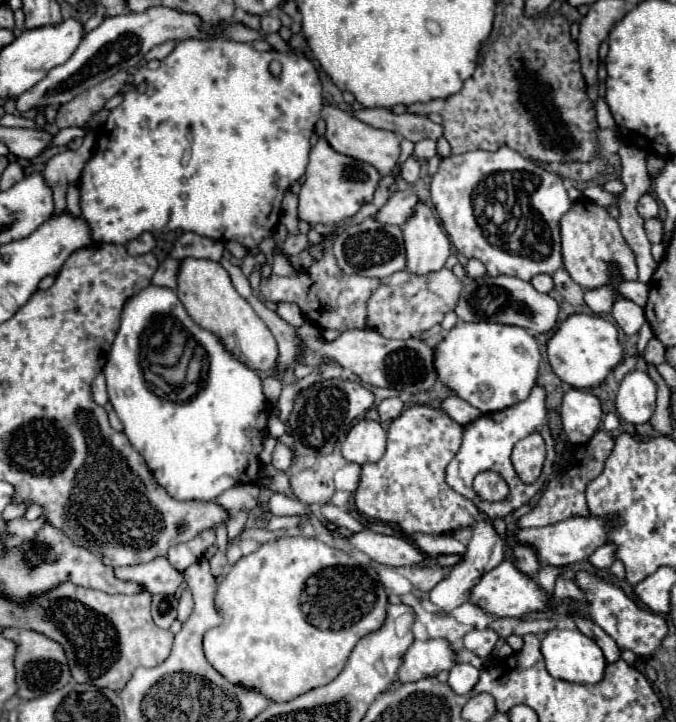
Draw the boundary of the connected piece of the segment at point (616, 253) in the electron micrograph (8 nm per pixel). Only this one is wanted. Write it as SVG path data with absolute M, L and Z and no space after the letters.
M580 198L560 220L562 234L562 262L566 272L582 288L598 288L608 284L608 262L616 262L624 280L638 280L634 254L624 242L618 222L598 204L588 198Z

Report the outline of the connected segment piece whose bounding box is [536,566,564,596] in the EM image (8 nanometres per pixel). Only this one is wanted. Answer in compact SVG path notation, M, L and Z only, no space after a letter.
M544 566L544 568L538 572L538 576L536 576L538 586L542 586L542 590L546 590L548 596L554 594L554 582L556 582L556 578L560 576L560 570L562 570L562 568L564 568L564 566L558 566L558 568L554 568L554 566Z

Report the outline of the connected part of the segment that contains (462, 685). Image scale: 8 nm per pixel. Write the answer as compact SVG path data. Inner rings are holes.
M458 662L452 670L450 670L450 678L448 678L448 686L456 692L456 694L468 694L474 684L478 682L480 672L464 662Z

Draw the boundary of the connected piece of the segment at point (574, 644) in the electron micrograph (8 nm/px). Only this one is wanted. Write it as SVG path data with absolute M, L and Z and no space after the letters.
M562 628L550 630L546 634L546 638L542 640L542 654L546 660L546 670L554 678L560 678L566 682L576 682L576 684L586 684L586 686L598 684L604 678L606 658L600 650L600 646L578 630L562 630Z

